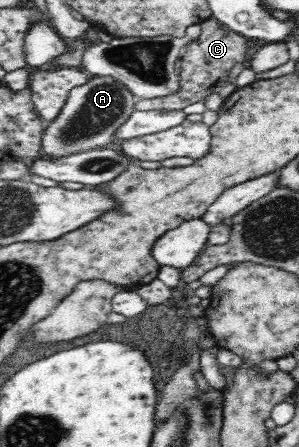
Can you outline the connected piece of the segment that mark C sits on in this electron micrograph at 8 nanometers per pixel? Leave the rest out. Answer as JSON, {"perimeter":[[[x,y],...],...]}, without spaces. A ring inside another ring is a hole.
{"perimeter":[[[215,16],[209,17],[201,25],[200,37],[187,47],[185,55],[177,60],[179,73],[179,91],[165,97],[155,99],[136,99],[134,109],[136,111],[176,111],[183,110],[191,103],[203,101],[211,94],[211,89],[218,81],[227,79],[231,69],[237,63],[244,61],[245,53],[249,51],[251,42],[243,35],[229,29],[223,29],[218,25],[219,20]]]}

